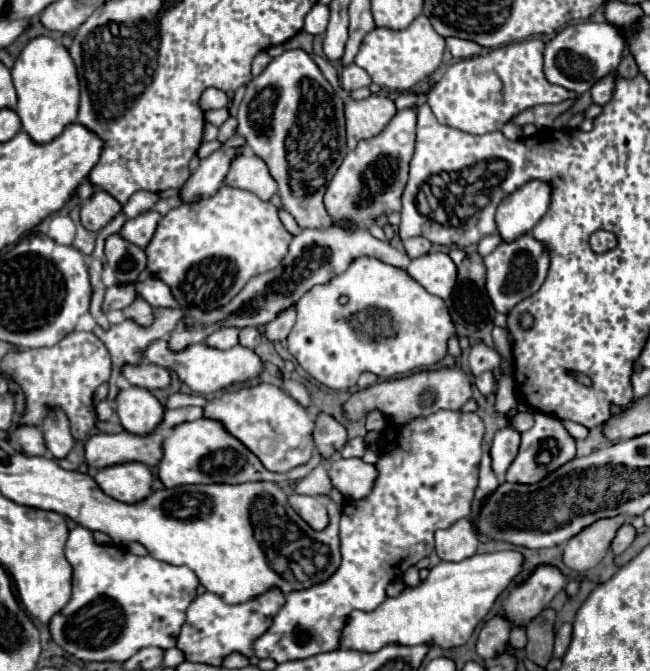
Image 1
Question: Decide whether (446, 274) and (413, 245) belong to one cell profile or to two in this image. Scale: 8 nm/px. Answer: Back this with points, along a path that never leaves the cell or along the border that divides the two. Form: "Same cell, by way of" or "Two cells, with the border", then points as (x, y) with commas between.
Two cells, with the border (411, 260), (416, 259), (416, 257), (421, 257), (422, 255), (426, 255), (426, 253), (429, 253), (433, 250)

